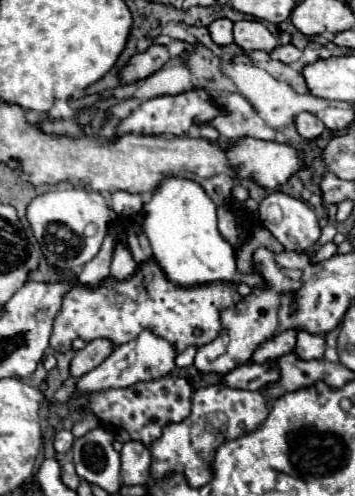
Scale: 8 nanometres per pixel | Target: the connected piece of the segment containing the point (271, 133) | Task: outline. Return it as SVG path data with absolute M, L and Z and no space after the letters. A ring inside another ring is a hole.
M221 94L215 96L215 102L229 110L227 116L217 116L211 126L215 126L221 138L237 140L243 136L257 140L275 140L275 130L267 126L257 112L251 110L251 104L241 94Z

